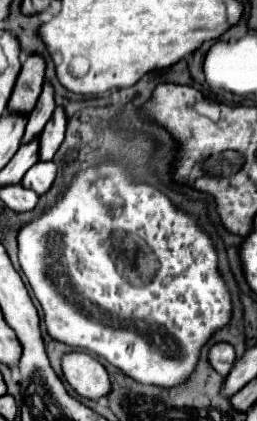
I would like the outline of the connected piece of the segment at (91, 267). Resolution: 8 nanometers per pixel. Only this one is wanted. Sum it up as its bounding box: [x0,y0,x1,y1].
[17,161,231,387]

